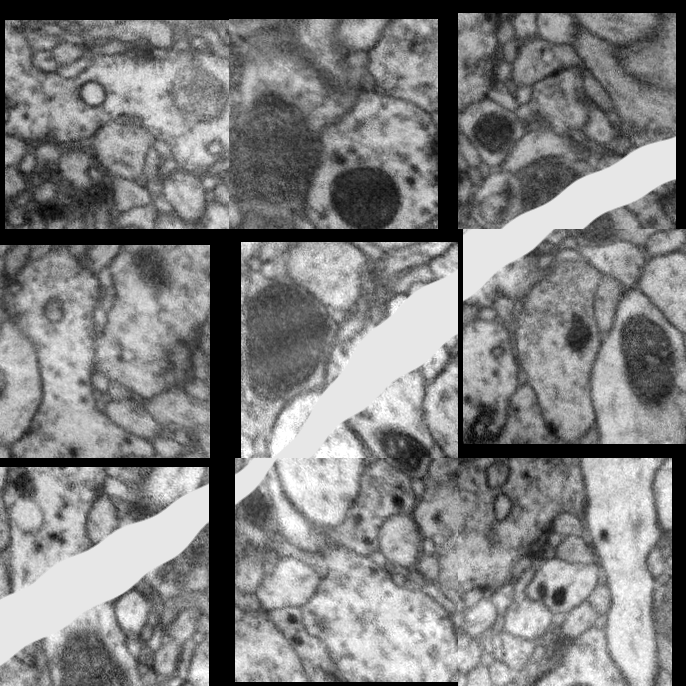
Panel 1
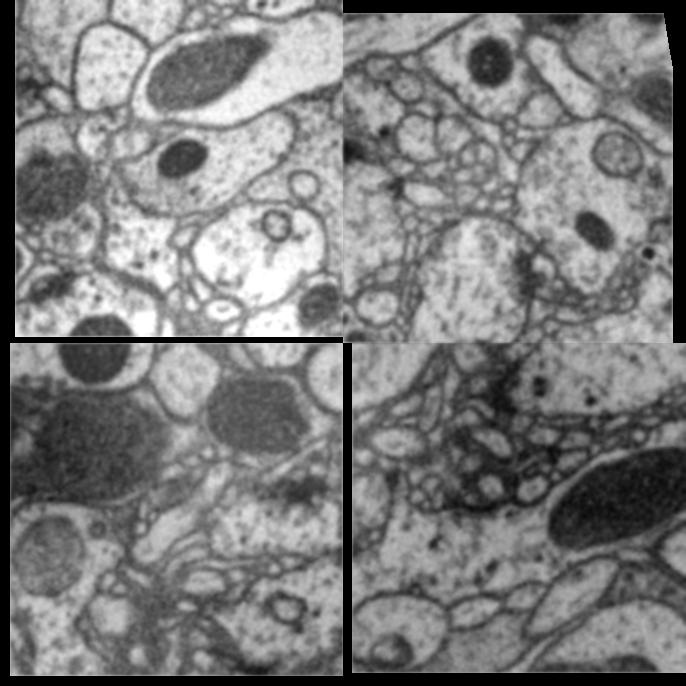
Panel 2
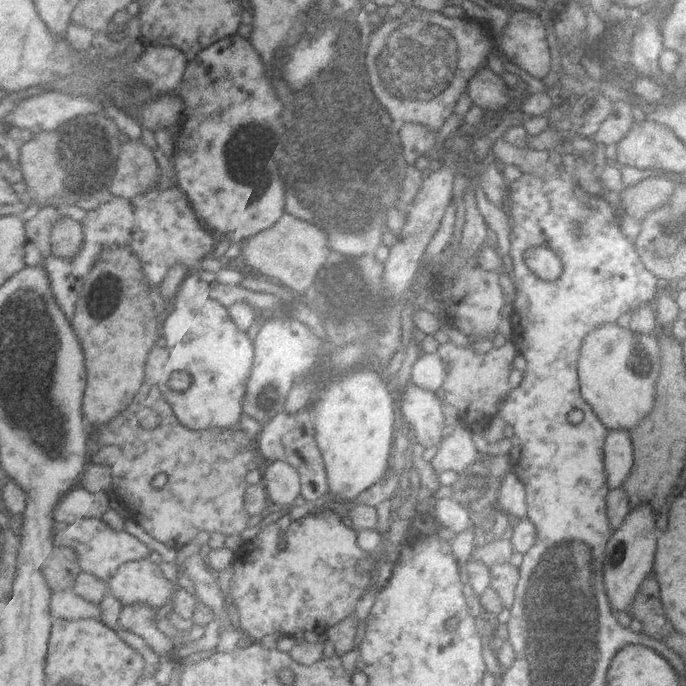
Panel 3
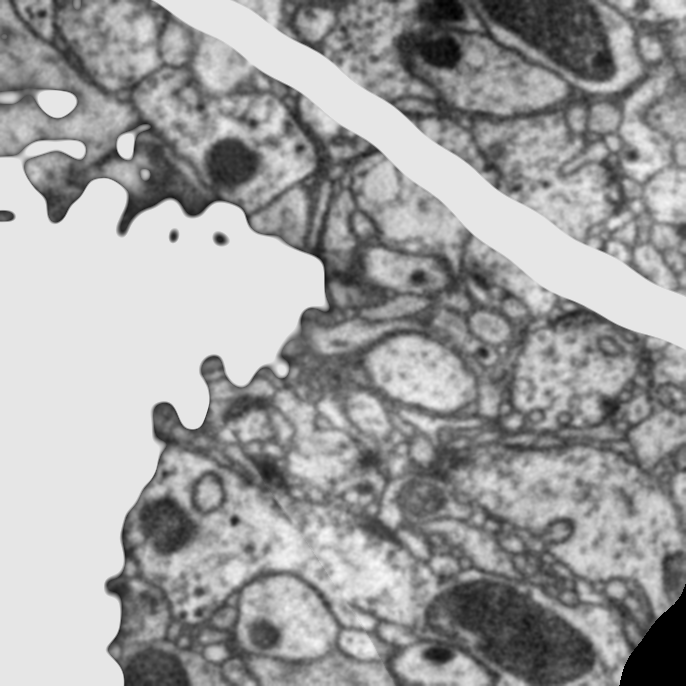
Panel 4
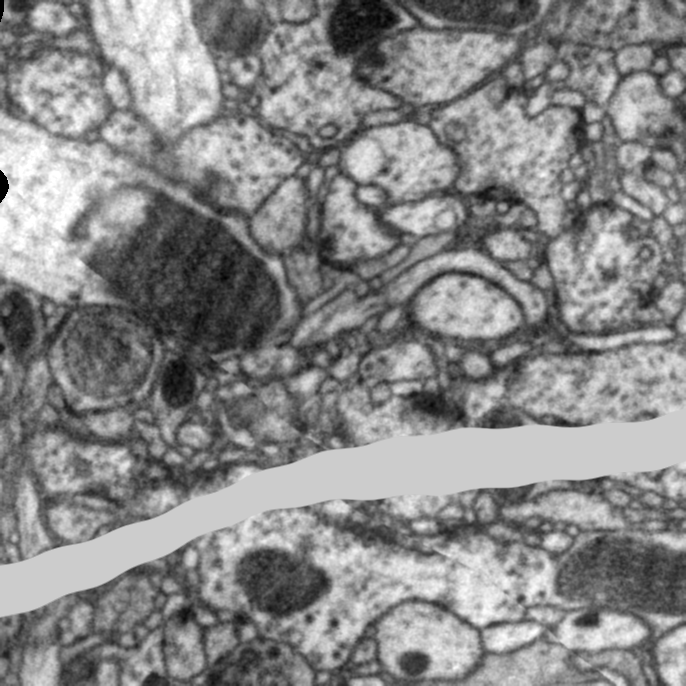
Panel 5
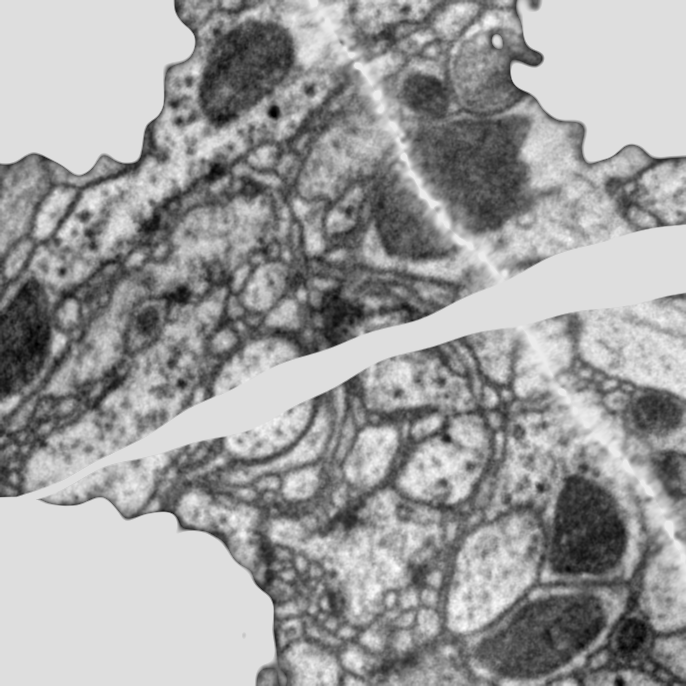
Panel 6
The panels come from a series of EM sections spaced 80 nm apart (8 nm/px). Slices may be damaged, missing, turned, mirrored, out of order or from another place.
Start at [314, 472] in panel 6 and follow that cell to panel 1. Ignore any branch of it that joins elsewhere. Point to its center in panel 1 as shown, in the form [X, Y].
[401, 541]

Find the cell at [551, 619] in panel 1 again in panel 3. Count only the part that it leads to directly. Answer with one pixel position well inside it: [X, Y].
[140, 582]

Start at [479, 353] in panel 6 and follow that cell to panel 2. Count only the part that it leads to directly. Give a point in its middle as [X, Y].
[184, 376]

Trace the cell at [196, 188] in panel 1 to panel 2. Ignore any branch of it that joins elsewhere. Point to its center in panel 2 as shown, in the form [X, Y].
[173, 522]

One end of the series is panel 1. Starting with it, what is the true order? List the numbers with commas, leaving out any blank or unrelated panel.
1, 2, 3, 4, 5, 6

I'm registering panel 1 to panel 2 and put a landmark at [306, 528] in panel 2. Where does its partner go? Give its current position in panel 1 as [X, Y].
[130, 346]

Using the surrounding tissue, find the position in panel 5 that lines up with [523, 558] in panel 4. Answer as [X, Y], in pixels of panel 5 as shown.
[629, 504]

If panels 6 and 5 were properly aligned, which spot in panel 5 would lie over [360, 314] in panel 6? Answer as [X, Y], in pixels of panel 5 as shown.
[353, 281]

